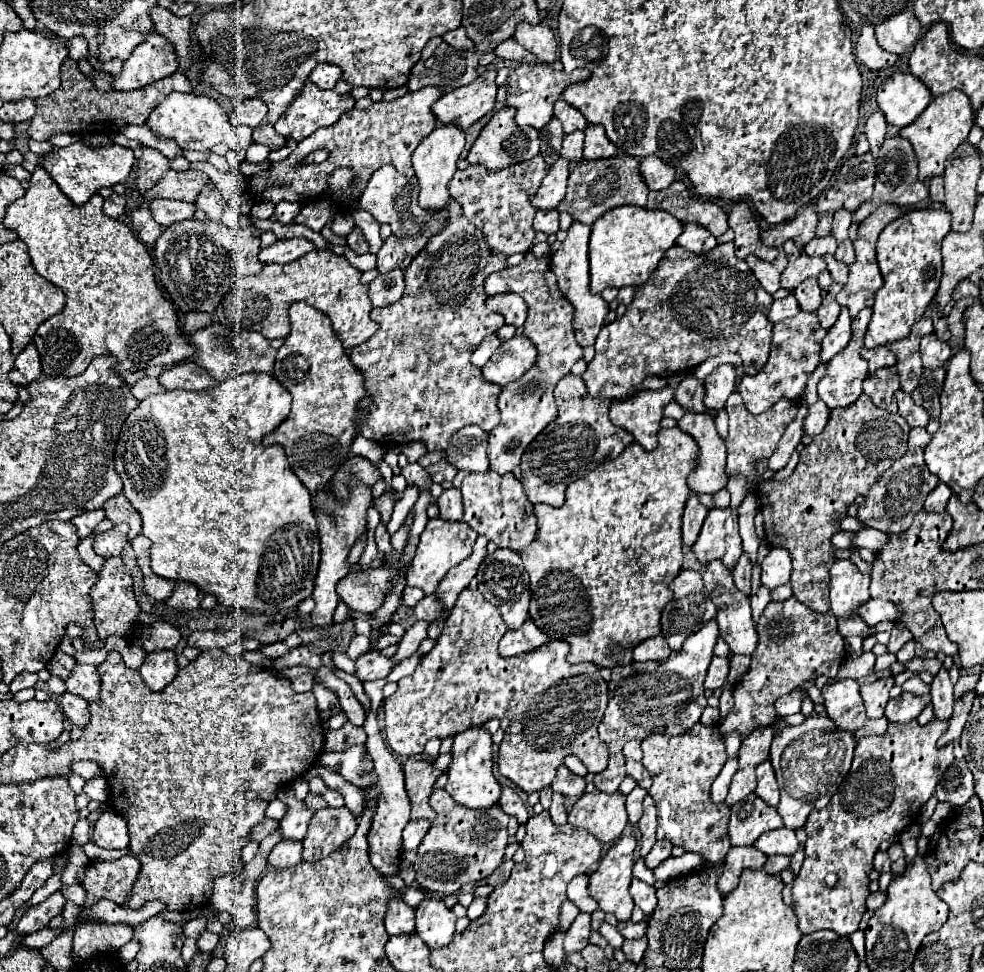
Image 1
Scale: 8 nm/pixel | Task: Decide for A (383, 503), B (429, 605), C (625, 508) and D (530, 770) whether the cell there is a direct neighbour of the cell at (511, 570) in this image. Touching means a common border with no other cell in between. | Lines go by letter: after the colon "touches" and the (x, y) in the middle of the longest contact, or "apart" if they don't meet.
A: apart
B: apart
C: touches (528, 581)
D: touches (495, 606)

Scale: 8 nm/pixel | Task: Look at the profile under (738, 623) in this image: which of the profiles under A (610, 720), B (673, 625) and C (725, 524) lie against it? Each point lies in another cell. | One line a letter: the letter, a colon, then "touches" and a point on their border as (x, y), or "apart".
A: touches (718, 627)
B: touches (709, 595)
C: touches (721, 562)

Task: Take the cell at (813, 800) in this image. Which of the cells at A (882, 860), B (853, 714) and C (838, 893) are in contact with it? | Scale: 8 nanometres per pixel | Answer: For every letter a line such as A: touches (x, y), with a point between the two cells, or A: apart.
A: apart
B: touches (837, 725)
C: touches (836, 790)

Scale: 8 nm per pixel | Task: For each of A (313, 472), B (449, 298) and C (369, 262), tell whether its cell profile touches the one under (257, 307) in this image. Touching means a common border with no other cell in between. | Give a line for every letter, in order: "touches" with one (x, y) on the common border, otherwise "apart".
A: touches (323, 314)
B: touches (370, 336)
C: touches (346, 259)

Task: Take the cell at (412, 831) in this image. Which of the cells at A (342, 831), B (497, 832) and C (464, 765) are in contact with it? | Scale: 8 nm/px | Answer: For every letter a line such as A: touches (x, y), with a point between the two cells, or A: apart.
A: apart
B: touches (423, 838)
C: apart

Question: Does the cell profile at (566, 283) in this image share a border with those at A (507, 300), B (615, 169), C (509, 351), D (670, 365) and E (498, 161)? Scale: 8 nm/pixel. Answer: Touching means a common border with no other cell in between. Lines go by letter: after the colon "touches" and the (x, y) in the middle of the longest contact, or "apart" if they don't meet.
A: apart
B: touches (582, 222)
C: apart
D: touches (598, 334)
E: apart

